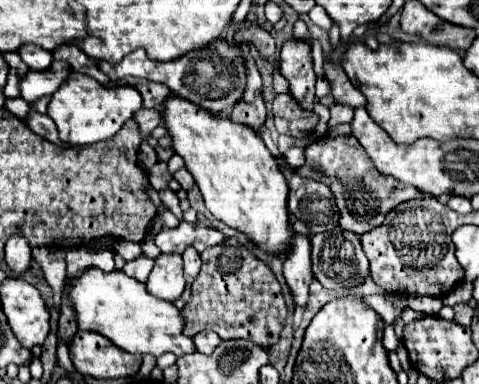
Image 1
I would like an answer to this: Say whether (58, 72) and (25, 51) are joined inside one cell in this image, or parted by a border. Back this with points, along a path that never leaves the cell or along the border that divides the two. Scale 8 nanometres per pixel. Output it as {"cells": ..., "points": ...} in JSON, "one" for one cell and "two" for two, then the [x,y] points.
{"cells":"two","points":[[29,70],[43,72],[45,69],[49,68],[49,65],[52,65],[52,62],[55,59]]}

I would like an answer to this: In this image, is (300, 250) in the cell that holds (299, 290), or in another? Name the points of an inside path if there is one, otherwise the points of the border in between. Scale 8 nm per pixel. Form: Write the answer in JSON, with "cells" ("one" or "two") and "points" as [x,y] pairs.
{"cells":"one","points":[[292,284]]}

